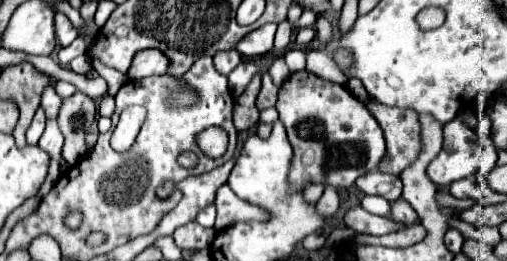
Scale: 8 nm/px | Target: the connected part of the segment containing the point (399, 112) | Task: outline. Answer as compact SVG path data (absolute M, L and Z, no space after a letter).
M371 95L365 105L381 125L387 141L389 161L381 161L379 169L387 173L401 173L421 151L421 125L417 115L411 109L385 107Z

